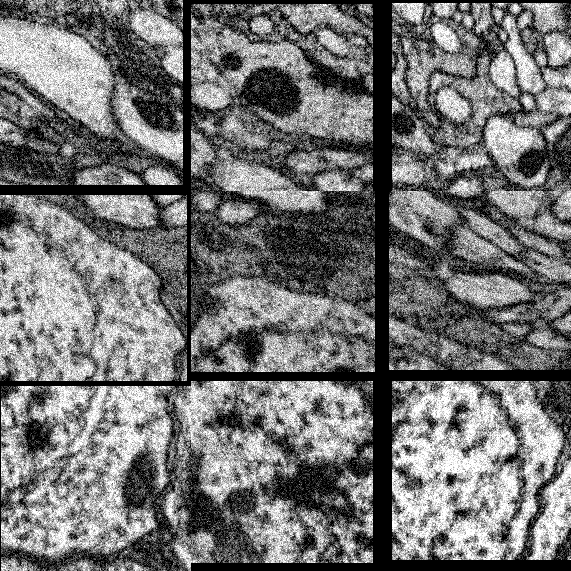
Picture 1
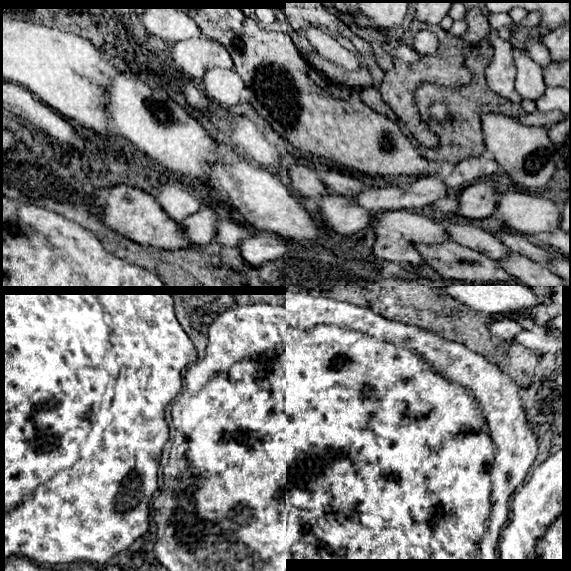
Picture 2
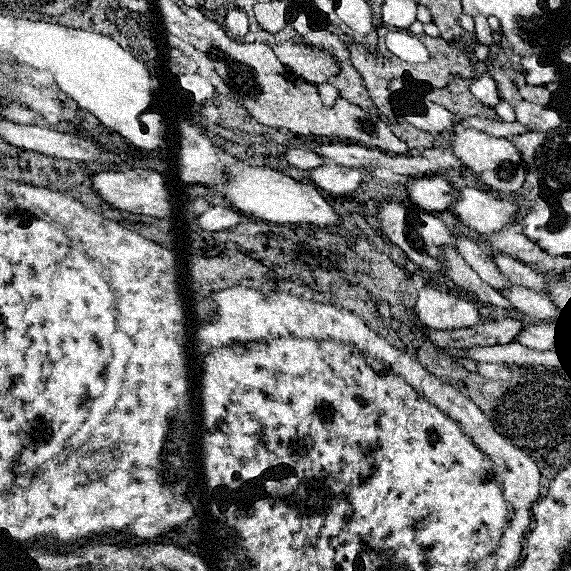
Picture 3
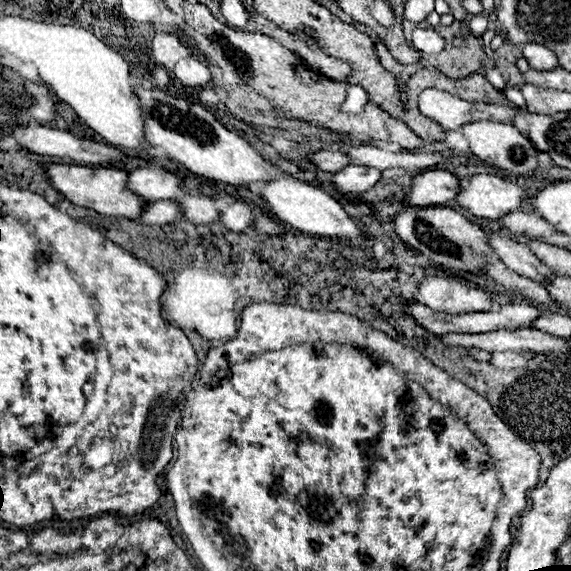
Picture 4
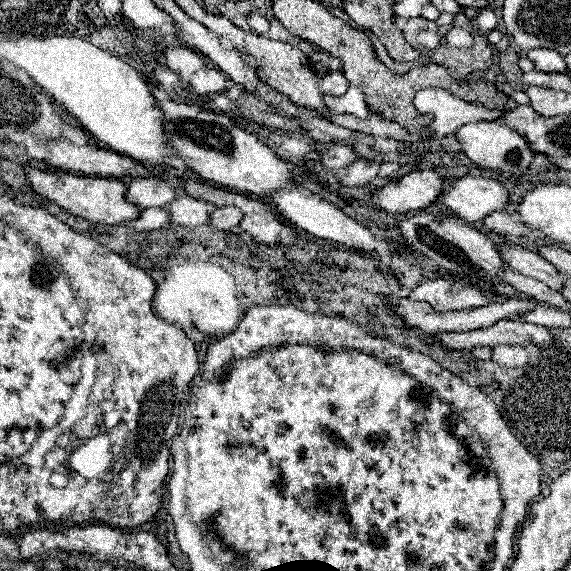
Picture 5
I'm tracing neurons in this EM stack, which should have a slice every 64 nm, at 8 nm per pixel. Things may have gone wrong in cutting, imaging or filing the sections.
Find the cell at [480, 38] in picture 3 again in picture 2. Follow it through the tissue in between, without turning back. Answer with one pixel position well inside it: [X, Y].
[530, 78]

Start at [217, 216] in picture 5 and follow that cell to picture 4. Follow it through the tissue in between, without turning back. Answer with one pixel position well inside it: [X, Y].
[240, 218]

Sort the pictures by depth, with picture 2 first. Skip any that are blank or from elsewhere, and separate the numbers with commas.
2, 1, 3, 4, 5

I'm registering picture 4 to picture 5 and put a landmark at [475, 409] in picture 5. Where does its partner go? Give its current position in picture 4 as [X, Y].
[466, 409]

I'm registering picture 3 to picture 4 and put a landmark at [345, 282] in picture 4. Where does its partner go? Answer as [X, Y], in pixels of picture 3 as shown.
[345, 281]

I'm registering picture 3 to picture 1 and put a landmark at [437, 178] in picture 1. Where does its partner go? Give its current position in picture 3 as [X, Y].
[413, 176]

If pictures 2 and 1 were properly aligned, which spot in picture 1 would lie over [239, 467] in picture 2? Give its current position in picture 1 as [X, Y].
[237, 452]

